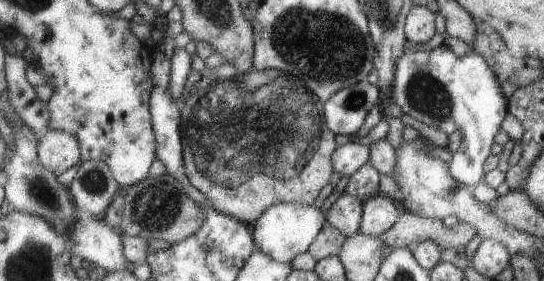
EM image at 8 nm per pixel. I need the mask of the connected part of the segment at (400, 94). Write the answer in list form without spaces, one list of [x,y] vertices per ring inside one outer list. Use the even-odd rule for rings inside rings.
[[[445,45],[430,51],[404,53],[396,65],[391,95],[403,112],[416,120],[439,127],[447,135],[458,131],[461,142],[452,154],[451,175],[468,186],[483,182],[495,135],[502,128],[510,104],[500,78],[485,57],[472,48],[464,56],[457,57]]]

